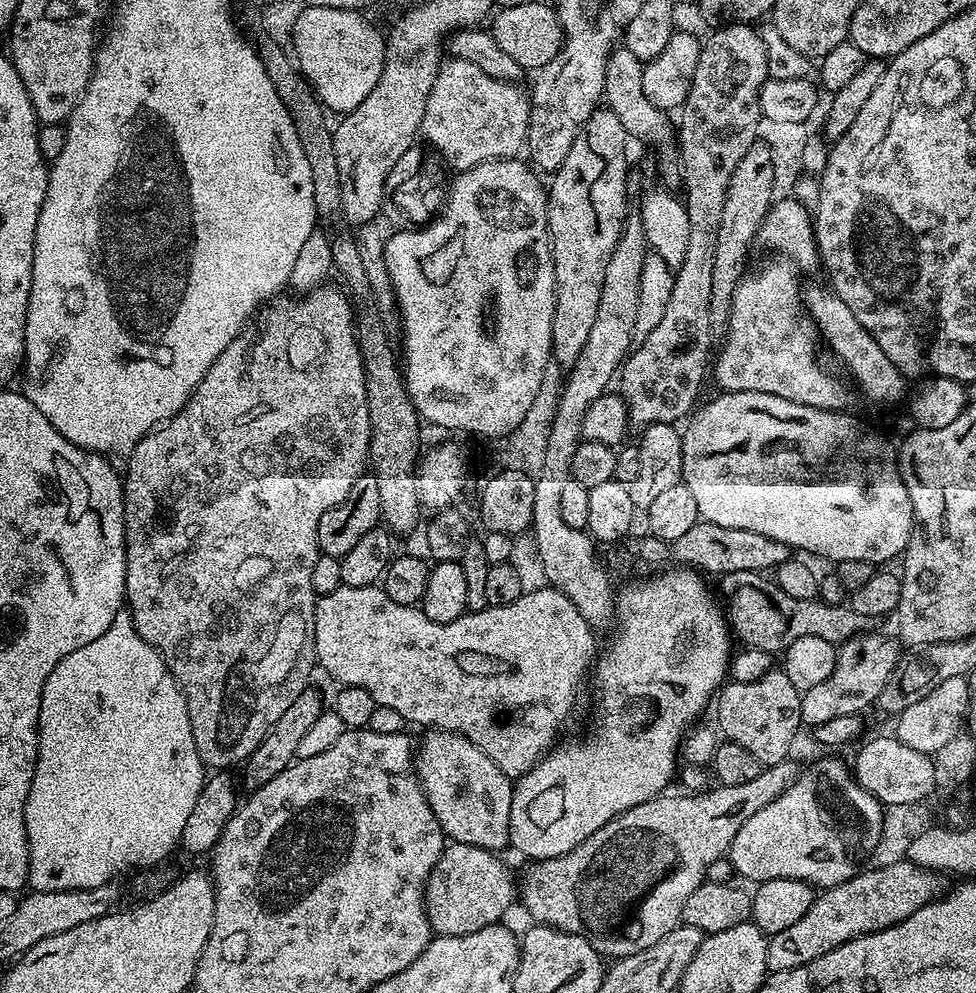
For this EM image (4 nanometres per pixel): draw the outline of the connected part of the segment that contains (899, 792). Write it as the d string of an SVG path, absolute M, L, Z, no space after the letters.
M894 734L876 736L868 740L856 752L854 763L856 781L881 804L918 804L927 801L932 791L936 792L934 760L927 752L913 750Z

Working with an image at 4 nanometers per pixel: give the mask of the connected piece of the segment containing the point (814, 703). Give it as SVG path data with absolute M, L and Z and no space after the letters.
M873 630L854 636L839 645L836 665L830 678L826 678L826 682L818 682L818 686L810 686L810 690L806 690L801 695L801 721L805 725L815 726L830 722L833 718L860 716L863 708L871 709L878 694L882 694L882 686L886 686L890 674L896 669L896 663L900 661L902 655L901 645L893 640L883 636L879 630Z

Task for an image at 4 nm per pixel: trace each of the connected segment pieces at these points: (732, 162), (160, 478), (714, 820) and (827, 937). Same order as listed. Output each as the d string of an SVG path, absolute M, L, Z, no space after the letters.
M737 22L725 24L713 31L716 33L706 40L700 49L698 70L694 70L690 94L679 113L681 116L680 124L678 120L678 174L682 180L684 178L682 199L690 218L690 239L686 246L686 258L675 271L670 302L666 302L666 311L662 314L661 321L628 353L618 373L618 392L624 397L628 407L628 418L633 425L676 424L680 419L683 421L697 407L701 399L700 391L704 388L704 375L707 372L709 375L710 372L710 357L714 352L714 333L710 322L710 290L714 290L714 254L718 250L718 226L722 226L722 206L726 202L726 190L730 174L734 174L734 166L738 166L738 162L746 158L746 150L750 150L750 146L754 146L754 142L761 135L760 91L764 83L770 79L764 37L752 28L755 27L751 23Z
M318 287L313 292L296 298L296 301L292 301L291 298L293 299L293 297L288 294L281 294L267 301L257 311L247 331L237 336L234 342L230 342L230 346L226 346L226 350L222 350L222 354L216 359L214 366L210 366L210 370L206 370L202 382L198 382L198 386L192 391L192 396L186 402L186 406L182 411L176 416L173 416L171 420L161 424L159 428L143 436L137 442L132 453L126 457L128 469L123 469L122 472L122 483L124 485L124 553L126 554L126 586L124 587L124 591L126 593L126 604L130 609L130 615L136 627L136 633L147 644L156 648L160 657L166 662L168 669L171 670L172 677L177 680L180 684L180 689L184 691L186 706L188 707L190 722L192 723L194 742L200 755L200 761L212 770L228 770L231 769L231 764L243 765L247 761L248 756L254 754L254 750L258 750L262 738L268 736L268 732L274 726L274 722L278 722L278 718L282 718L283 712L294 702L294 698L298 698L298 694L302 694L307 681L304 679L311 674L312 664L314 668L314 661L316 660L314 618L316 617L316 602L318 597L312 585L312 575L314 574L314 562L318 562L318 558L322 554L318 546L318 522L326 510L338 506L338 502L342 502L346 498L346 494L350 494L350 490L354 486L356 479L365 475L366 468L364 468L364 463L367 465L370 460L371 422L368 417L362 354L359 352L359 342L356 340L356 319L353 316L352 303L348 296L339 287L337 287L338 289L328 287Z
M789 758L777 764L761 767L758 778L754 778L754 782L742 782L742 786L720 784L716 786L713 792L706 790L701 794L684 794L688 796L661 794L652 800L647 800L630 810L626 810L621 816L614 817L610 823L602 826L593 836L586 838L586 842L574 846L574 850L570 850L558 858L529 863L527 865L529 868L525 870L524 877L519 877L518 880L519 899L521 901L524 899L524 908L533 916L531 919L535 923L549 924L551 928L561 928L563 932L584 936L586 942L590 942L590 946L594 946L594 950L599 952L601 957L604 958L609 958L608 956L619 958L621 956L629 956L630 954L638 954L642 950L654 946L654 942L662 942L662 938L666 938L666 934L670 934L670 930L674 930L681 923L682 906L686 906L686 898L690 898L690 894L694 894L694 890L698 890L698 886L705 883L708 867L712 863L727 857L728 847L734 842L734 834L738 834L738 830L742 830L742 825L752 815L758 814L758 810L762 810L762 806L770 806L770 802L774 802L774 798L778 798L783 794L801 775L802 768L799 768L794 760Z
M907 859L885 868L869 867L846 882L833 888L823 889L816 901L790 926L774 934L768 941L769 973L784 972L788 968L797 968L822 954L830 954L838 946L850 942L855 936L881 932L914 914L922 906L932 903L945 891L941 873L919 868Z

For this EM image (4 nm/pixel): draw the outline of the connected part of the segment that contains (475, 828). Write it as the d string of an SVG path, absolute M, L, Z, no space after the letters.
M433 729L424 734L422 744L414 760L416 775L426 794L427 804L434 811L434 816L447 839L453 843L478 846L500 852L511 843L509 838L510 807L513 802L513 779L502 770L488 754L483 754L478 746L464 735Z

